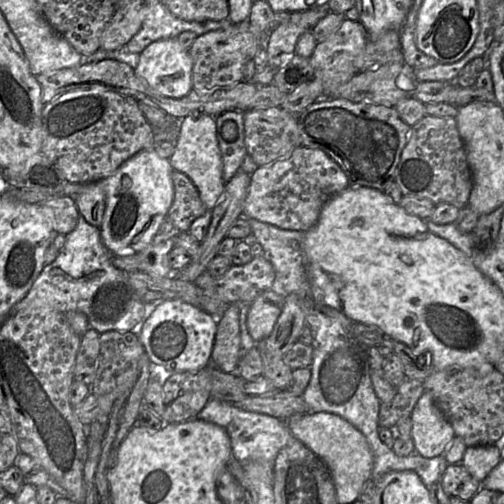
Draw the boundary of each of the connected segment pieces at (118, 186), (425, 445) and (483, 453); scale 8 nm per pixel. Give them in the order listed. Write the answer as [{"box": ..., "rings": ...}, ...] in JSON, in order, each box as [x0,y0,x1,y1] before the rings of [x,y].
[{"box":[96,149,174,255],"rings":[[[152,149],[142,150],[125,161],[110,177],[96,182],[103,189],[106,208],[100,234],[104,246],[115,255],[139,253],[144,250],[159,233],[160,226],[168,215],[174,198],[171,174],[174,171],[169,159],[161,158]]]},{"box":[410,391,456,458],"rings":[[[429,391],[419,398],[410,419],[414,452],[426,458],[443,455],[456,434]]]},{"box":[461,443,501,482],"rings":[[[501,443],[469,446],[466,448],[461,464],[479,482],[487,477],[501,461]]]}]

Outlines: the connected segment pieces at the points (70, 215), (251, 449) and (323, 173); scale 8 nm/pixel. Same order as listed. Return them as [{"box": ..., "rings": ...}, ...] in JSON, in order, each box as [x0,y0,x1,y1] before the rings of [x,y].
[{"box":[36,196,80,235],"rings":[[[59,196],[36,204],[42,206],[43,214],[56,233],[67,235],[75,229],[80,214],[71,197]]]},{"box":[196,398,292,465],"rings":[[[211,398],[196,416],[197,419],[223,427],[230,438],[232,454],[243,465],[244,462],[275,463],[279,451],[292,436],[285,420],[273,416],[243,410],[235,405]]]},{"box":[242,146,348,232],"rings":[[[297,146],[286,157],[258,167],[250,175],[242,215],[281,229],[307,232],[316,225],[323,206],[348,186],[341,167],[325,152]]]}]

